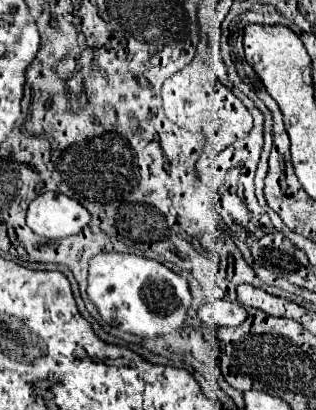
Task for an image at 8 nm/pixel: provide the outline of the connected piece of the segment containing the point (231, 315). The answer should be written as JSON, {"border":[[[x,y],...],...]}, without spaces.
{"border":[[[215,300],[205,304],[197,310],[197,316],[207,324],[215,328],[237,328],[247,320],[247,310],[241,304],[233,304],[227,300]]]}

